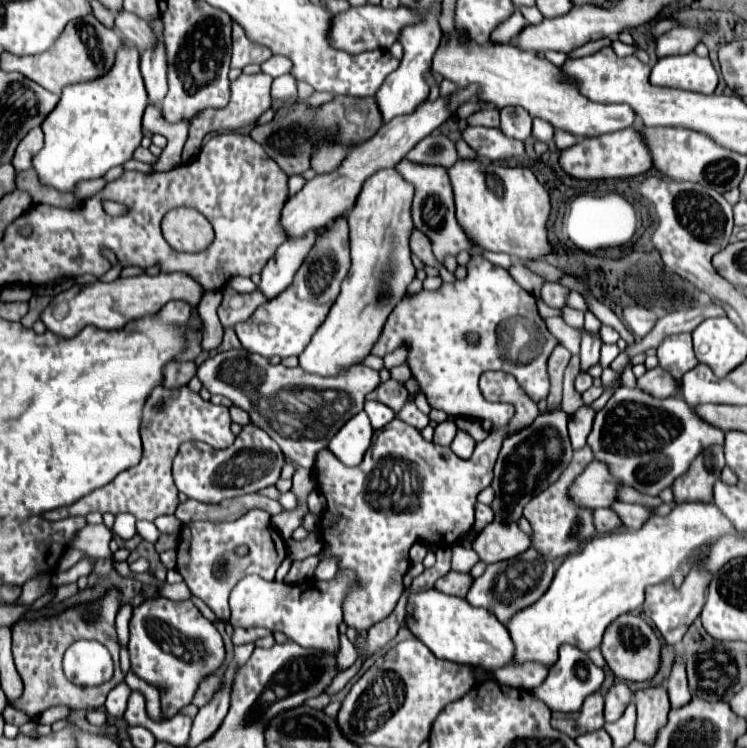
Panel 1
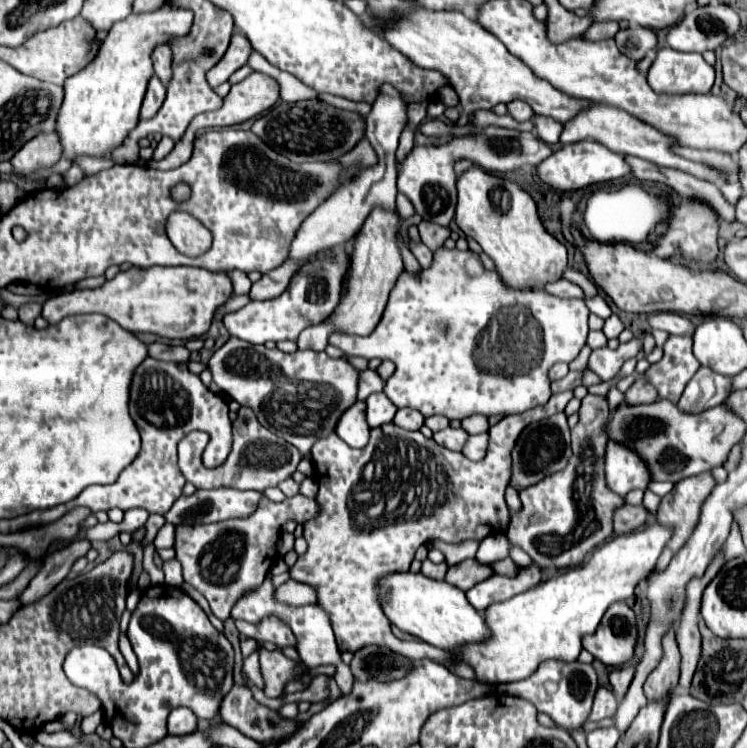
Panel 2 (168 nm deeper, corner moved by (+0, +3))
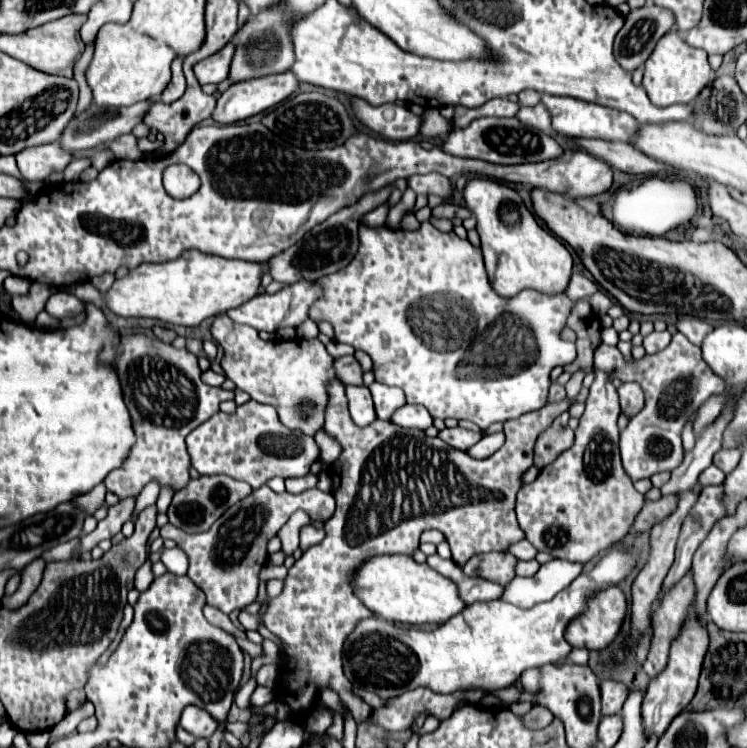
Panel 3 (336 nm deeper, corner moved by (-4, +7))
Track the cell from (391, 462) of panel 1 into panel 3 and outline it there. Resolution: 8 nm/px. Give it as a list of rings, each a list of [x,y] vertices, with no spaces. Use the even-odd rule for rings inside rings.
[[[331,382],[329,396],[331,400],[327,404],[323,428],[343,448],[337,462],[331,464],[333,496],[337,500],[335,514],[325,522],[323,542],[319,542],[319,546],[311,546],[309,550],[305,550],[303,556],[289,568],[283,592],[275,600],[269,600],[265,614],[259,616],[241,610],[238,620],[245,630],[265,626],[285,642],[285,654],[291,658],[291,662],[289,662],[289,672],[283,674],[281,678],[279,698],[285,700],[285,692],[289,692],[291,702],[295,702],[289,704],[293,716],[309,712],[309,708],[319,696],[319,690],[329,686],[349,706],[353,718],[361,722],[369,716],[371,708],[363,700],[353,696],[351,682],[343,674],[341,650],[345,638],[357,628],[357,622],[371,618],[373,612],[369,612],[369,608],[353,594],[351,588],[353,572],[363,562],[367,562],[369,556],[383,556],[383,554],[413,556],[413,552],[419,548],[419,536],[429,528],[441,530],[445,534],[453,550],[451,552],[453,560],[459,566],[463,566],[475,554],[493,550],[503,552],[511,542],[521,540],[525,534],[515,518],[515,494],[521,488],[521,474],[533,464],[533,444],[537,436],[553,422],[553,418],[557,418],[569,408],[569,398],[547,404],[541,410],[529,412],[517,420],[505,422],[505,436],[507,436],[505,444],[491,458],[475,460],[467,452],[451,448],[449,444],[441,442],[441,438],[429,438],[423,430],[417,428],[401,428],[393,422],[383,422],[383,420],[375,420],[371,426],[357,428],[347,410],[345,386],[341,382]]]

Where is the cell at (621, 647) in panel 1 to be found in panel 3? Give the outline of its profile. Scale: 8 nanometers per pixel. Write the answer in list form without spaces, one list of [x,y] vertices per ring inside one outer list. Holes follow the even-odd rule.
[[[617,586],[601,590],[601,594],[591,600],[589,610],[567,626],[565,638],[573,648],[603,650],[611,646],[621,632],[625,614],[625,594]]]

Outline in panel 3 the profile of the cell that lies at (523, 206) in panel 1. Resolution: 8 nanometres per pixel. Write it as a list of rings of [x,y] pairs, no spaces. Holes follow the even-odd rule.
[[[471,178],[463,190],[463,198],[469,212],[477,218],[485,268],[497,294],[511,298],[527,288],[545,294],[565,292],[571,278],[573,258],[559,238],[537,224],[535,216],[513,188],[491,178]]]

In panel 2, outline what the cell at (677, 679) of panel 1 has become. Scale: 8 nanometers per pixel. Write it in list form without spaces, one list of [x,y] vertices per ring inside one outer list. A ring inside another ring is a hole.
[[[723,550],[715,554],[711,560],[709,568],[701,578],[691,578],[687,586],[687,596],[685,596],[685,606],[681,612],[681,622],[677,626],[677,644],[681,650],[681,678],[679,678],[679,688],[689,690],[691,678],[695,674],[697,662],[701,658],[701,634],[697,628],[699,622],[699,606],[701,606],[701,594],[711,582],[711,578],[721,570],[725,564]]]

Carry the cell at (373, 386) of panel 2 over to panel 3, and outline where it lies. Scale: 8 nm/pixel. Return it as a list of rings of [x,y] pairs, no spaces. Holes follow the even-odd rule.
[[[343,356],[343,358],[335,360],[335,370],[337,370],[337,376],[341,378],[341,382],[351,384],[351,386],[365,386],[363,370],[361,370],[359,362],[355,360],[355,356]]]

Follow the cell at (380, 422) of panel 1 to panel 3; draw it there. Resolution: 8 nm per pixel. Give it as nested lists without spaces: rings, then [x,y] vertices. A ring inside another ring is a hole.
[[[373,382],[369,386],[375,402],[375,412],[379,420],[391,420],[393,412],[405,404],[405,394],[399,388],[391,388],[379,382]]]

